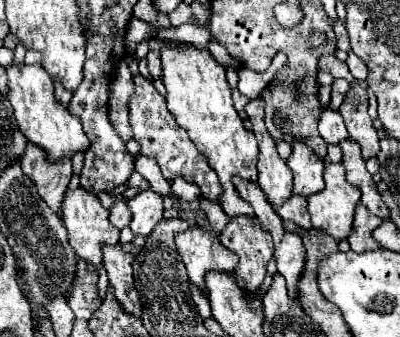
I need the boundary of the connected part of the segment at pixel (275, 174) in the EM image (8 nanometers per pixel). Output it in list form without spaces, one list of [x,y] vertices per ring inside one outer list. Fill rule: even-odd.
[[[258,96],[246,104],[246,114],[252,122],[252,132],[258,140],[258,184],[266,192],[274,210],[292,194],[292,172],[276,152],[276,142],[264,124],[266,102]]]

